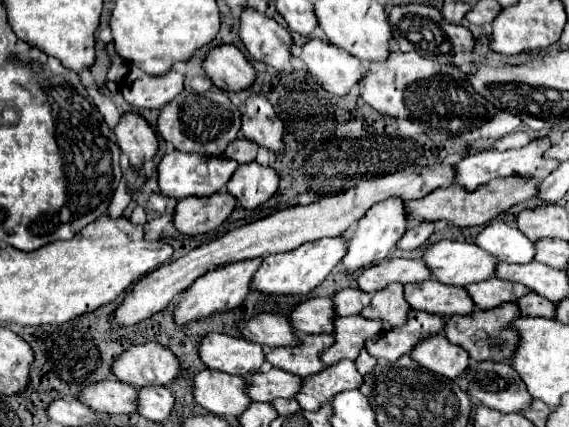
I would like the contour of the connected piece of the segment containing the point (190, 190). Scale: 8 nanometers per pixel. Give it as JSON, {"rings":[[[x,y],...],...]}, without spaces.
{"rings":[[[171,150],[167,152],[159,166],[159,188],[165,196],[171,198],[185,198],[185,196],[211,196],[219,190],[225,188],[225,184],[229,182],[231,174],[235,172],[239,164],[235,164],[235,160],[227,160],[225,156],[219,158],[203,158],[199,154],[189,154],[189,152],[179,152],[179,150]]]}

